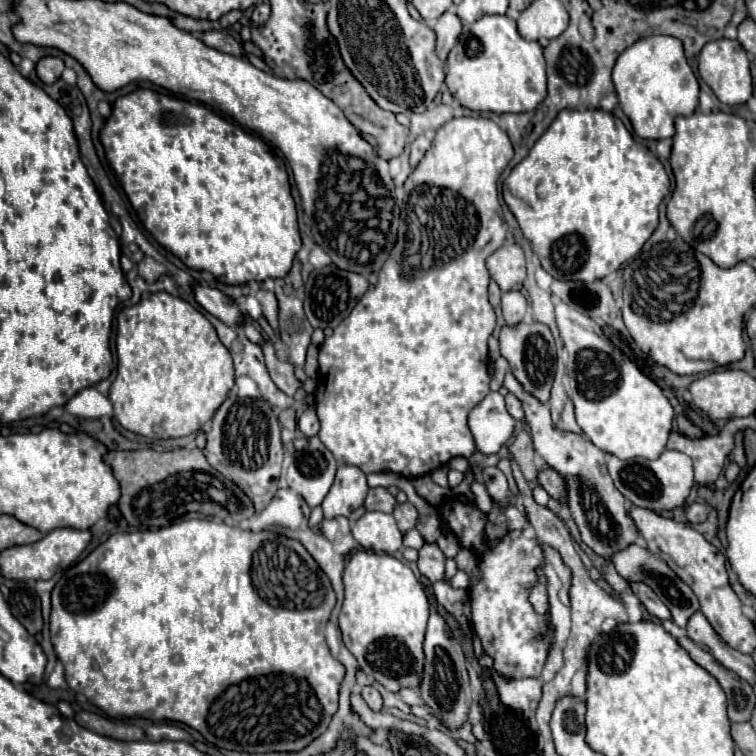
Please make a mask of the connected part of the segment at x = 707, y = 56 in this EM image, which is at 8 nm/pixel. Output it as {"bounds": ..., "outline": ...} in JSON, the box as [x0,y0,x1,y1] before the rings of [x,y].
{"bounds":[699,39,751,105],"outline":[[[717,39],[707,43],[699,53],[699,75],[713,89],[717,99],[727,105],[741,105],[751,97],[751,75],[749,75],[749,59],[745,49],[737,41]]]}

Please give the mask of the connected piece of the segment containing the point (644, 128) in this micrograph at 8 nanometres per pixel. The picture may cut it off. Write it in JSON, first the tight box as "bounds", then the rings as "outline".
{"bounds":[613,35,699,139],"outline":[[[653,35],[625,49],[615,67],[613,83],[623,113],[629,117],[635,135],[641,139],[665,139],[675,133],[673,121],[677,115],[689,115],[699,105],[699,83],[693,75],[681,41],[675,37]]]}

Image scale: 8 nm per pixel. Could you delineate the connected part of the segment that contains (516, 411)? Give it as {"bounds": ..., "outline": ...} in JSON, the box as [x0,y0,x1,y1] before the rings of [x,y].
{"bounds":[505,393,523,419],"outline":[[[507,393],[507,395],[505,395],[505,403],[507,403],[509,413],[511,413],[515,419],[523,419],[523,407],[521,407],[521,401],[519,401],[515,395]]]}

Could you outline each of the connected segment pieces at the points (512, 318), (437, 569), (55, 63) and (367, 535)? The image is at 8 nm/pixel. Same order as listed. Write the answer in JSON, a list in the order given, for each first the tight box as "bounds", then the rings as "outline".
[{"bounds":[501,291,527,325],"outline":[[[507,291],[501,297],[503,317],[507,325],[517,325],[527,315],[527,299],[519,291]]]},{"bounds":[419,543,445,581],"outline":[[[433,543],[433,545],[423,545],[419,551],[419,571],[431,581],[441,581],[445,577],[445,555],[441,553],[441,549]]]},{"bounds":[35,57,65,83],"outline":[[[41,57],[37,61],[37,65],[35,65],[37,77],[43,83],[55,83],[61,77],[63,69],[65,69],[65,65],[63,65],[63,61],[59,57]]]},{"bounds":[353,511,403,553],"outline":[[[367,511],[361,519],[357,519],[353,537],[363,549],[375,553],[395,553],[403,547],[403,535],[395,525],[393,515],[383,511]]]}]

